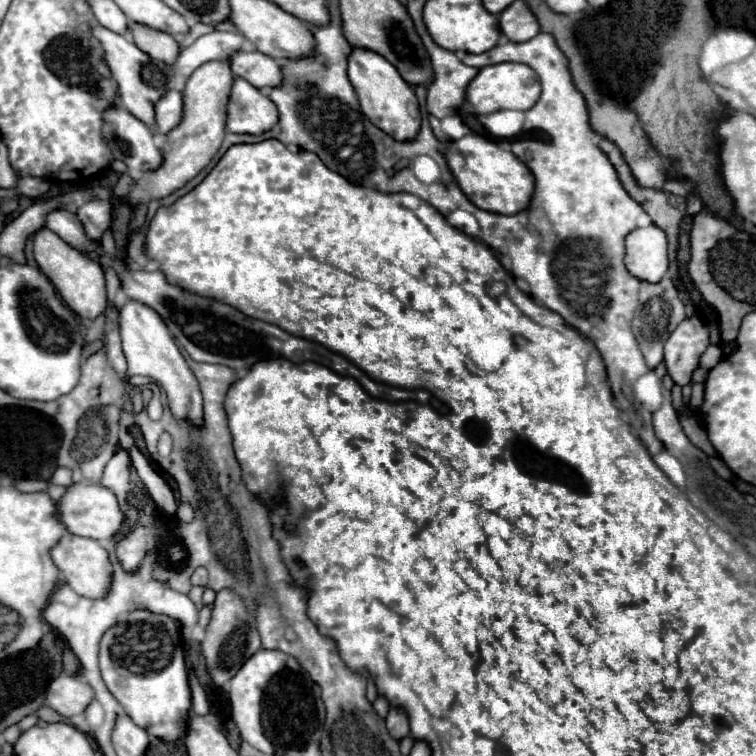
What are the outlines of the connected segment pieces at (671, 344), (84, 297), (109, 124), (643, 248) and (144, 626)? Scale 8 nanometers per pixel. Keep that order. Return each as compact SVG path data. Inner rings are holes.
M693 316L683 320L665 342L665 366L675 384L685 386L691 382L699 358L709 346L709 332L703 322Z
M43 226L33 234L33 256L35 256L35 262L39 264L41 272L53 282L55 290L59 292L59 296L65 300L65 304L73 312L77 312L81 318L89 318L89 320L105 314L107 290L105 290L103 268L95 258L91 258L91 254L87 250L73 248L63 238L59 238L55 232L51 232L49 228Z
M119 106L105 108L101 134L115 160L121 160L129 168L143 172L159 168L163 158L153 140L151 128L127 110Z
M655 224L635 228L625 238L625 268L643 282L659 282L667 272L667 238Z
M143 608L123 614L99 642L99 668L109 692L139 728L171 742L183 736L191 708L191 690L177 620Z

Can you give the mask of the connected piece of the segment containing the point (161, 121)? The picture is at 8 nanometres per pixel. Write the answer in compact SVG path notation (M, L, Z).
M169 90L167 94L163 94L155 102L155 124L153 124L155 132L167 134L171 128L175 128L175 124L179 124L181 120L181 110L183 110L181 92Z

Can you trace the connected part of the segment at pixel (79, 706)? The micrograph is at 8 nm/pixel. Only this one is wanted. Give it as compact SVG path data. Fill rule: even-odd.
M59 674L47 688L45 704L59 712L61 716L69 718L87 708L87 704L93 700L93 692L89 684L79 682L77 676Z

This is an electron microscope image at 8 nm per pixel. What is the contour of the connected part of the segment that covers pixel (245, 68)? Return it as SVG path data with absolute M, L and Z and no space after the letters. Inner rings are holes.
M235 52L229 56L231 72L245 78L255 88L275 88L279 80L279 64L261 52Z

